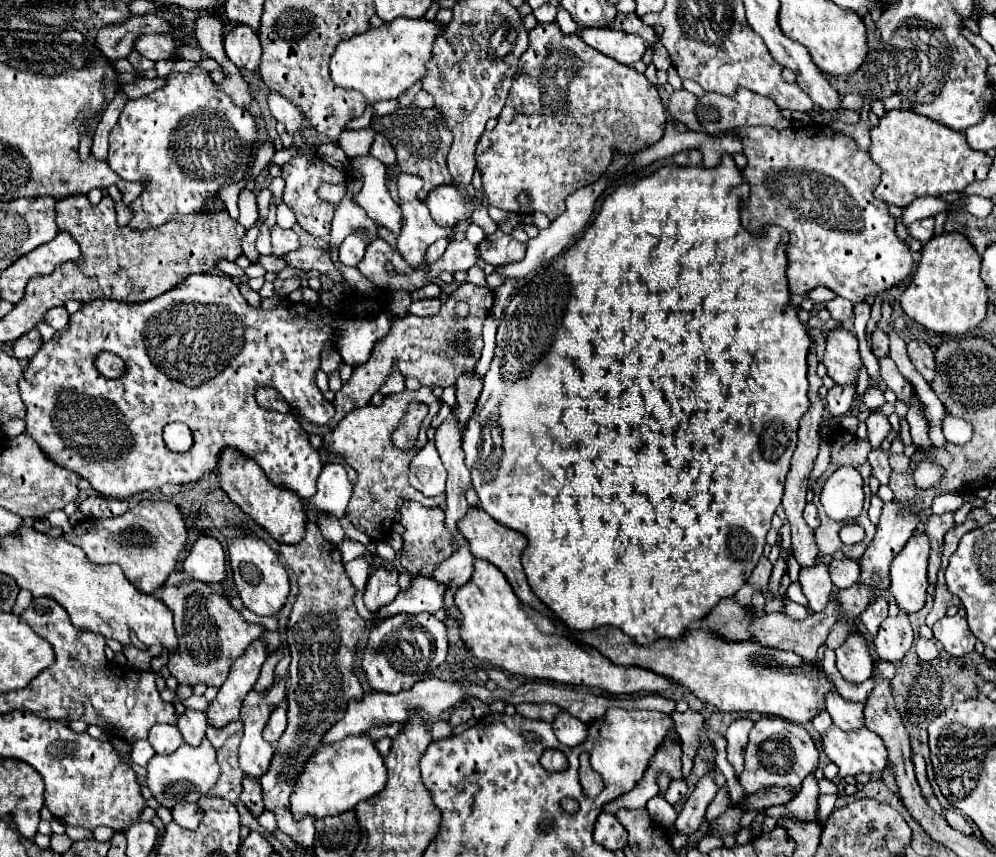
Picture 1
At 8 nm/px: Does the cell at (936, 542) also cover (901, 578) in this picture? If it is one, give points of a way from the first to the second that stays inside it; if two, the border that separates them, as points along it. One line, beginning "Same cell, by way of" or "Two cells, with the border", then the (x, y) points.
Two cells, with the border (925, 531), (927, 531), (928, 536), (930, 537), (931, 546), (931, 550), (929, 553), (929, 564), (927, 569), (927, 579), (929, 583)

